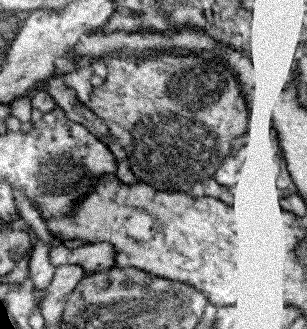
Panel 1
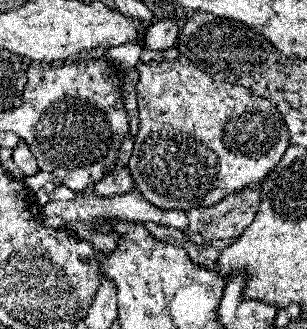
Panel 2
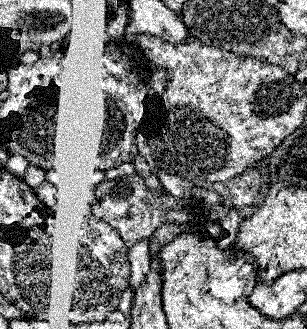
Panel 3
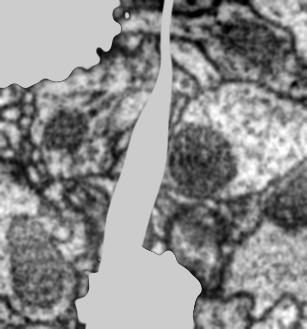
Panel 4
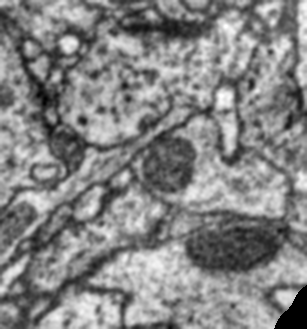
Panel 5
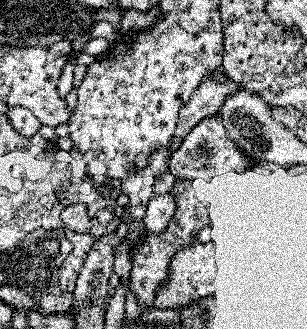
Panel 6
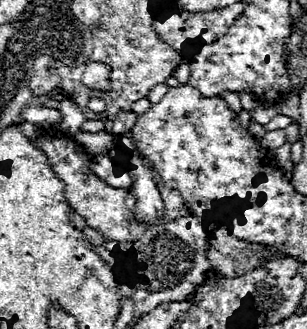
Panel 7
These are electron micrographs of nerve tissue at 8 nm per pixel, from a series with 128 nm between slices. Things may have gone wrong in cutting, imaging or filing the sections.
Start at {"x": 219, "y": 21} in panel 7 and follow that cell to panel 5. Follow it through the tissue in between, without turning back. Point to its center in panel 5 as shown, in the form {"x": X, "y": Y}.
{"x": 31, "y": 49}

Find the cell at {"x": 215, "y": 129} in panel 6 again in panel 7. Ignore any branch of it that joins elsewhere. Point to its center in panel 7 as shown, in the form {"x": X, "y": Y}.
{"x": 149, "y": 207}

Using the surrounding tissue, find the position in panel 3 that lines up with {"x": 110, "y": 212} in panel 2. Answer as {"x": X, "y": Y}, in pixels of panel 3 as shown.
{"x": 133, "y": 198}

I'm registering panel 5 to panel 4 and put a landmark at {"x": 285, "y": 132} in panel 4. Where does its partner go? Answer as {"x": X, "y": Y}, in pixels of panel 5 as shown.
{"x": 258, "y": 186}

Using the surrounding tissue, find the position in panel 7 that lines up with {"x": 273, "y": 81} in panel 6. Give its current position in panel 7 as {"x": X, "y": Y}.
{"x": 206, "y": 291}

